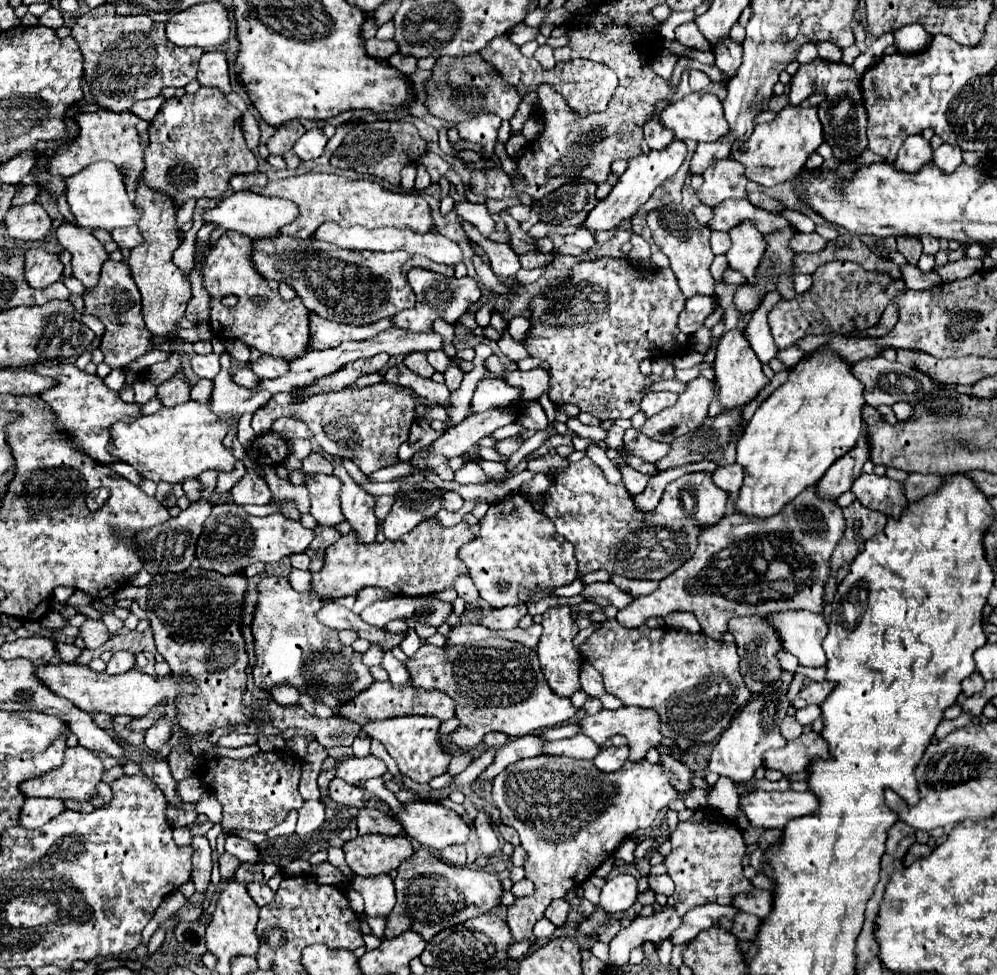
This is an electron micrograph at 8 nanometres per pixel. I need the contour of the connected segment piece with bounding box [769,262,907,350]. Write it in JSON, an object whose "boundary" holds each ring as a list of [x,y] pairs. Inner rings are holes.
{"boundary":[[[831,262],[817,268],[809,292],[793,300],[781,300],[769,312],[769,326],[779,350],[797,344],[809,334],[847,334],[851,330],[867,330],[875,326],[885,306],[907,290],[901,278],[883,272],[869,272],[855,262]]]}

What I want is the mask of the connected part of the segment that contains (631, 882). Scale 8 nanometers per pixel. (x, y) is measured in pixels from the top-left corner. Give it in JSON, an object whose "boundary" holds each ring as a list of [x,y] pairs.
{"boundary":[[[619,874],[603,884],[599,906],[607,914],[617,914],[629,910],[635,900],[637,900],[637,880],[629,874]]]}

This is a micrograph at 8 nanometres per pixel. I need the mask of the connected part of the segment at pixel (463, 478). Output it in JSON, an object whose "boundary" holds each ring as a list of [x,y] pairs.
{"boundary":[[[467,462],[461,470],[455,472],[455,482],[459,484],[473,484],[473,482],[485,482],[485,480],[487,480],[485,472],[475,462]]]}

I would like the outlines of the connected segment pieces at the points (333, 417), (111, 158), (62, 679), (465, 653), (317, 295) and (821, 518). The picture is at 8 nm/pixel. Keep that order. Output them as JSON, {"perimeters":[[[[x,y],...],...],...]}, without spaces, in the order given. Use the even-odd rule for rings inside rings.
{"perimeters":[[[[379,382],[373,386],[365,386],[361,390],[341,390],[329,394],[311,396],[299,404],[295,404],[293,392],[281,392],[271,396],[267,408],[259,408],[253,414],[255,434],[271,430],[271,424],[279,416],[293,416],[305,422],[313,434],[317,444],[331,456],[353,460],[363,474],[371,474],[379,468],[393,466],[399,462],[397,450],[409,438],[409,430],[415,416],[415,392],[411,388],[403,388],[393,382]]],[[[97,110],[97,112],[77,112],[75,116],[79,132],[75,140],[59,144],[53,152],[53,158],[43,166],[45,172],[51,176],[67,178],[73,176],[73,172],[79,172],[83,166],[95,162],[95,160],[107,160],[117,166],[117,170],[123,174],[123,182],[127,186],[129,200],[135,200],[135,182],[143,174],[143,152],[149,144],[149,122],[137,118],[133,112],[111,112],[111,110]]],[[[47,664],[39,670],[35,670],[35,676],[57,696],[71,700],[79,710],[83,712],[105,712],[105,714],[127,714],[131,718],[147,714],[151,708],[159,706],[167,698],[181,696],[183,692],[195,692],[195,684],[191,684],[191,678],[153,678],[149,674],[141,674],[137,670],[129,670],[119,676],[109,676],[107,672],[93,672],[89,666],[81,664]]],[[[489,638],[479,644],[449,648],[423,644],[405,666],[413,686],[445,692],[455,700],[455,718],[459,726],[447,736],[451,752],[473,750],[487,732],[503,732],[511,738],[519,738],[539,728],[569,722],[577,712],[569,698],[551,692],[535,650],[521,642]]],[[[283,234],[253,240],[251,262],[265,280],[287,282],[303,300],[309,312],[315,312],[325,320],[353,326],[371,324],[381,318],[389,318],[401,310],[413,308],[416,296],[407,282],[407,272],[411,268],[419,266],[439,274],[453,274],[453,266],[435,264],[423,256],[411,256],[407,252],[357,252],[339,248],[329,242],[321,242],[317,238],[301,240]],[[293,250],[307,252],[303,256],[297,256]]],[[[807,488],[803,496],[797,496],[779,516],[771,520],[751,520],[739,516],[739,512],[721,518],[717,524],[707,526],[699,534],[699,546],[683,568],[675,570],[667,580],[659,582],[659,588],[651,596],[641,596],[629,606],[617,612],[617,622],[625,628],[639,628],[651,616],[667,616],[671,612],[691,612],[701,624],[703,634],[713,640],[721,640],[727,630],[727,620],[733,616],[753,616],[783,610],[809,610],[823,614],[823,588],[831,572],[829,558],[835,550],[835,542],[843,536],[845,520],[843,510],[835,502],[823,502],[817,498],[815,488]]]]}

